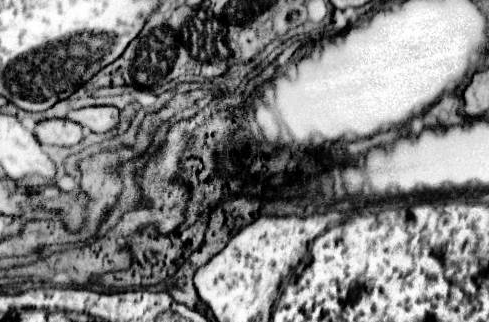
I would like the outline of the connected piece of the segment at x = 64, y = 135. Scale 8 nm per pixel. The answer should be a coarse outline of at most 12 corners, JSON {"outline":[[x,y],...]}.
{"outline":[[69,119],[35,125],[43,145],[71,147],[83,139],[81,125]]}

